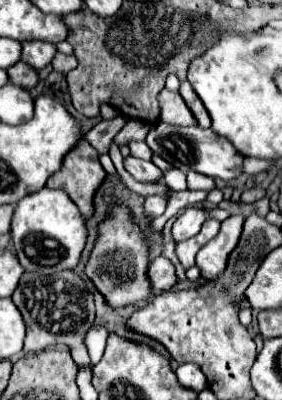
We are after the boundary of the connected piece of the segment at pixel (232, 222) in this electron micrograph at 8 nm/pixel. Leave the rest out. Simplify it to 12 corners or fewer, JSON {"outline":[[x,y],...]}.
{"outline":[[242,215],[228,217],[220,233],[196,255],[204,279],[226,267],[240,239]]}

